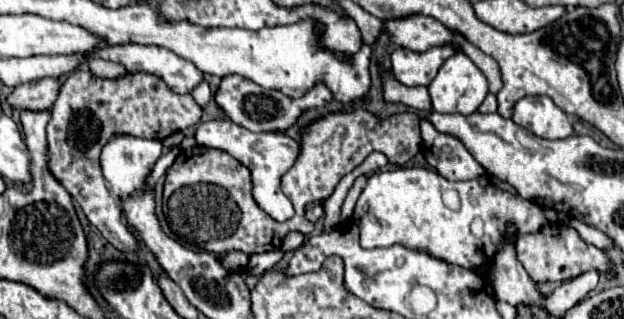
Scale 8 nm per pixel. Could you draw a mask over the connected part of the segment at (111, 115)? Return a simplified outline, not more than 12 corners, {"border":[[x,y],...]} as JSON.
{"border":[[73,70],[47,124],[53,176],[119,250],[137,238],[101,174],[121,134],[163,140],[201,108],[157,76]]}

